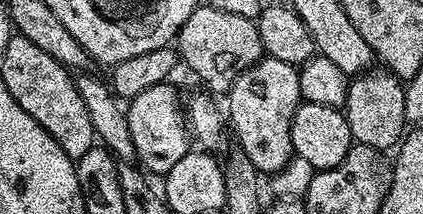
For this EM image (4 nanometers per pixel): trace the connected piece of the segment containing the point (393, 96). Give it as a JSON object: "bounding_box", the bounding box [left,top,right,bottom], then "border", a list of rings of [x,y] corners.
{"bounding_box":[343,69,407,152],"border":[[[370,69],[350,82],[343,110],[347,125],[351,125],[351,133],[356,142],[388,152],[400,144],[407,131],[405,88],[402,80],[398,79],[392,71],[377,70]]]}

